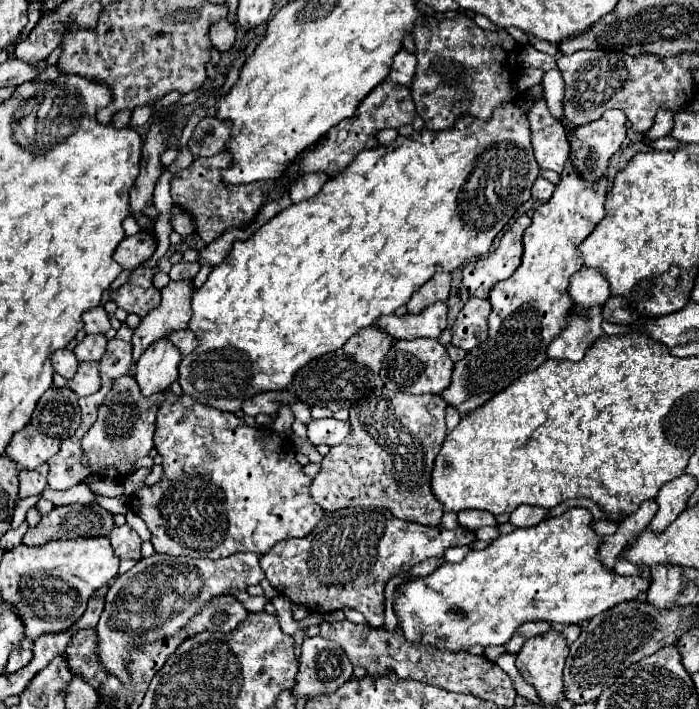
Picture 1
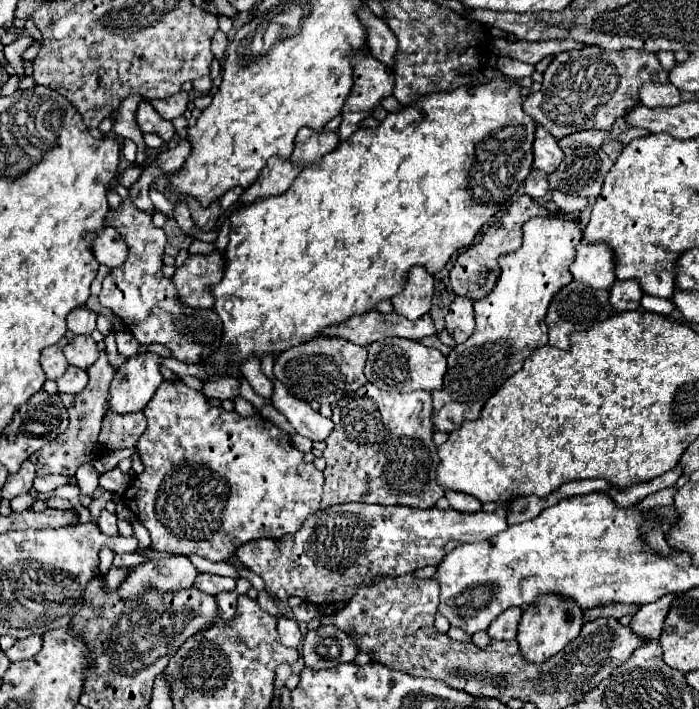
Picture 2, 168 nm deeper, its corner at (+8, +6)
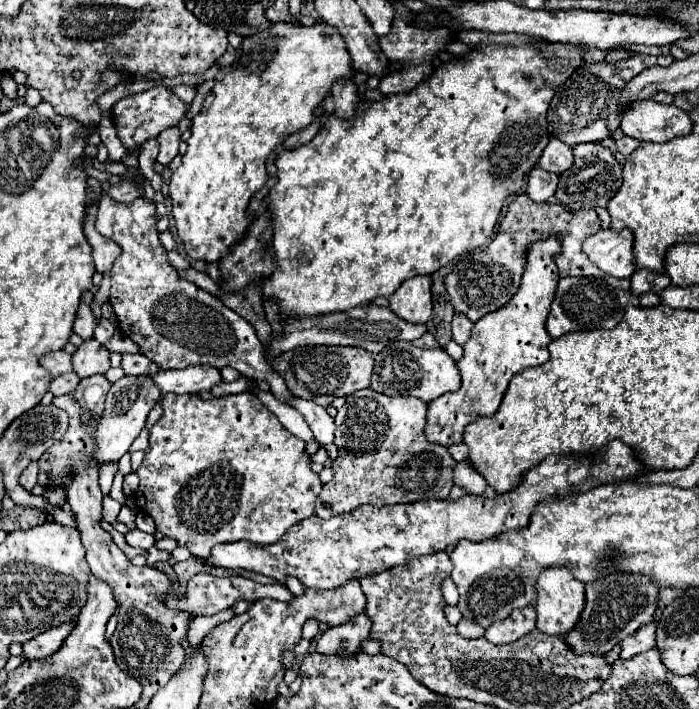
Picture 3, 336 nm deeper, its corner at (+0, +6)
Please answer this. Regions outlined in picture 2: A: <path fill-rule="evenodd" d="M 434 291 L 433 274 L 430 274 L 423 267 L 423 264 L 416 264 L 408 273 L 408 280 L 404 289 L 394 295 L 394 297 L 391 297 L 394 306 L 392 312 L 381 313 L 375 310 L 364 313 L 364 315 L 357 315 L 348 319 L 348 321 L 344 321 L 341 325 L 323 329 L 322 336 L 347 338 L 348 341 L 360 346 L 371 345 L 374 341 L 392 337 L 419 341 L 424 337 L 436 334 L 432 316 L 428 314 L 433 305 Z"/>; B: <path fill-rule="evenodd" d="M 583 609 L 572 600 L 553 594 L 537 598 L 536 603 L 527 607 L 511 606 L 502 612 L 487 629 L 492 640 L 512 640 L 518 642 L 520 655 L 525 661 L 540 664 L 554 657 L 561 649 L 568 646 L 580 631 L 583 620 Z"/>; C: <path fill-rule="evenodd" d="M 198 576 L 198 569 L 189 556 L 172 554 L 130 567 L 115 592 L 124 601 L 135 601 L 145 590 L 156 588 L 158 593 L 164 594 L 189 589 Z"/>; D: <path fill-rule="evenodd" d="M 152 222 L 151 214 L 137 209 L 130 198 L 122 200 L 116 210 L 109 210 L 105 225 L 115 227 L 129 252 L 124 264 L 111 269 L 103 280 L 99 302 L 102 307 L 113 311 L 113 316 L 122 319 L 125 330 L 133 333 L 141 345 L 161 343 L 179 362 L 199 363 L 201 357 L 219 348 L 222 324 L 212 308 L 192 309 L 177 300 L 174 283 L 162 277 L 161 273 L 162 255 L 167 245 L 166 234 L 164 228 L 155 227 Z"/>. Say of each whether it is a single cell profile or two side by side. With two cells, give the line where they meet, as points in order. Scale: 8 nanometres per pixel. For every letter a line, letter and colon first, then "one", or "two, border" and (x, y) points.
A: two, border (393, 311), (410, 319), (417, 318), (425, 312), (427, 313)
B: two, border (524, 607), (517, 624), (515, 638)
C: one
D: one

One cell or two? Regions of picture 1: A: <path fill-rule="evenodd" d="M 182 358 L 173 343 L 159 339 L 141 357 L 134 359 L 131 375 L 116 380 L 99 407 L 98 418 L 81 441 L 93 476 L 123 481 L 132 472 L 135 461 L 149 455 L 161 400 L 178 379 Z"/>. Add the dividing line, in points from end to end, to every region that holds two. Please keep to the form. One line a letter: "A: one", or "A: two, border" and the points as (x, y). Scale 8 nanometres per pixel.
A: two, border (132, 373), (136, 386), (145, 397), (149, 394), (164, 392)

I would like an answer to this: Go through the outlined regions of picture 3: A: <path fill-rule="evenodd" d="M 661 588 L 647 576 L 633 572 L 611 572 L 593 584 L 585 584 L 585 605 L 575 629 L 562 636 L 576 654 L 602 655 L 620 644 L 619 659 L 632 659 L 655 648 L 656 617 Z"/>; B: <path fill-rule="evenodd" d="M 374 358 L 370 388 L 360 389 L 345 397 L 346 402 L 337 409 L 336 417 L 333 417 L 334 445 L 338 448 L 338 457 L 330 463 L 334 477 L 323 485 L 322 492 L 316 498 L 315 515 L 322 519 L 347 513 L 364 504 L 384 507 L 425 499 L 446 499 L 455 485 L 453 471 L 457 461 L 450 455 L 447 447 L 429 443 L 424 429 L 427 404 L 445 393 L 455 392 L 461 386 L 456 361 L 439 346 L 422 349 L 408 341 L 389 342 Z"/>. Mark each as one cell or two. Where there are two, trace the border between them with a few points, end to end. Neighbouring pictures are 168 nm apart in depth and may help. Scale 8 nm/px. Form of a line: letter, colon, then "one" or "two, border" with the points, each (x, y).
A: two, border (655, 621), (642, 625), (636, 631), (626, 636), (621, 641), (621, 644)
B: two, border (370, 388), (390, 396), (416, 396), (427, 403)

